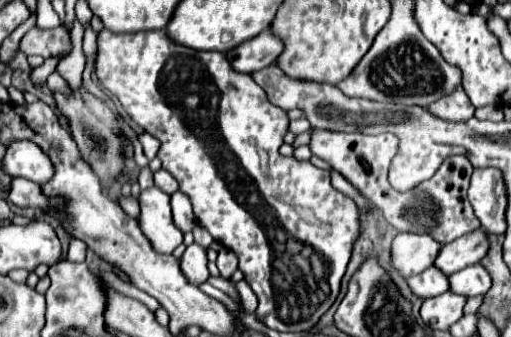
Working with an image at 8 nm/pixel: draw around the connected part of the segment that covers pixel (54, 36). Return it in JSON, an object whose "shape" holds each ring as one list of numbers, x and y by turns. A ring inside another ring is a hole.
{"shape":[[63,25,55,29,41,29,41,27,31,27,23,39,19,41,19,49,25,55,41,55,41,57,51,57,51,55,63,55,71,51,71,41,69,33,65,31]]}

